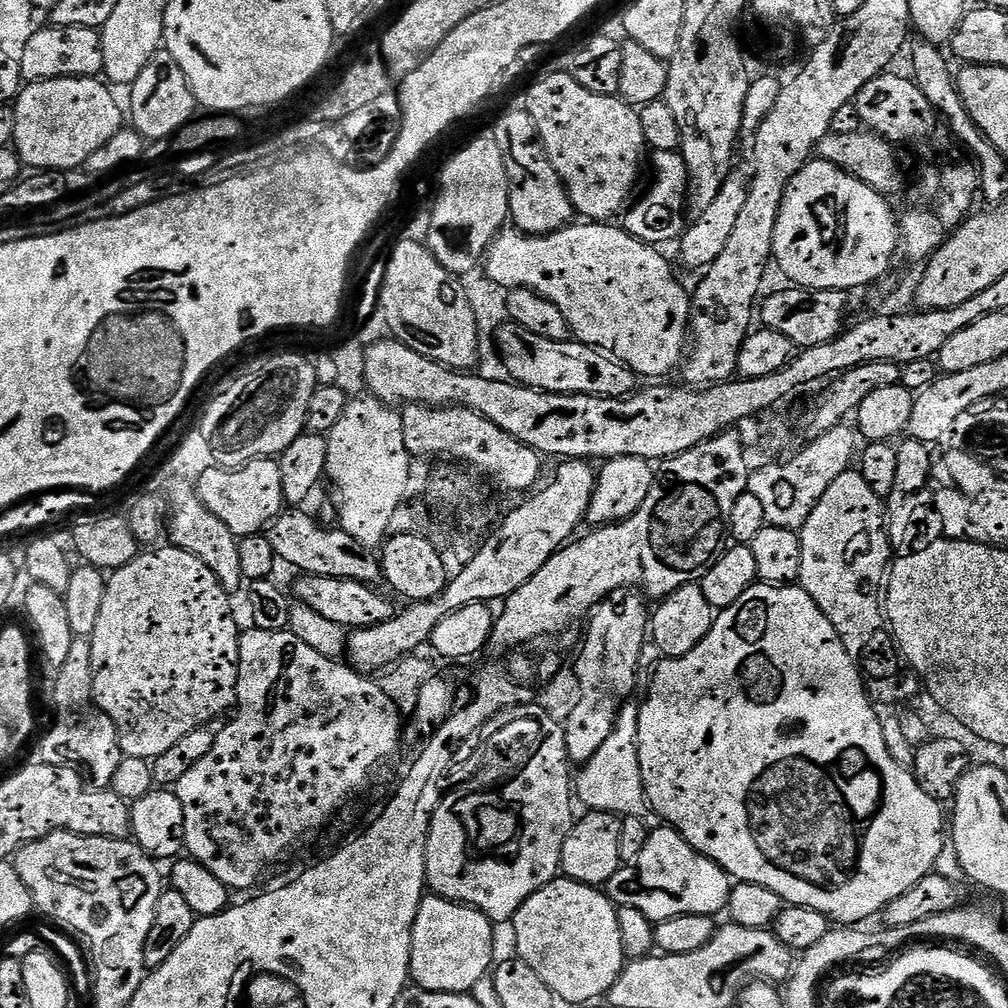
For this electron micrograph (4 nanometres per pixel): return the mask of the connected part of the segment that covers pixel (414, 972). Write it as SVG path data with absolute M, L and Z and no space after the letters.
M435 894L425 895L420 903L418 918L412 927L412 949L410 950L410 980L422 992L459 992L471 993L472 987L483 976L489 975L493 967L492 947L496 944L496 936L492 933L493 921L477 908L469 908L467 904L456 904Z

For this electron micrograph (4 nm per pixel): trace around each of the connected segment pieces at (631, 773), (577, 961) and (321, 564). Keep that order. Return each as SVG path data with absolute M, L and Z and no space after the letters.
M619 738L607 740L602 750L598 750L598 754L594 754L594 758L590 758L579 769L574 780L574 792L579 803L581 800L585 804L585 809L593 812L615 812L621 818L642 818L642 822L646 822L650 830L661 827L660 815L648 805L648 799L644 797L644 783L635 743L623 744Z
M557 878L545 888L538 889L516 912L510 921L516 935L516 952L519 959L538 973L538 978L550 986L557 1001L568 1004L588 1004L591 1000L607 997L608 991L618 982L624 971L626 957L622 946L622 930L618 930L618 908L599 887L577 880Z
M285 510L272 521L267 529L266 535L270 546L274 546L277 557L284 560L292 568L297 568L297 573L307 574L310 576L329 576L330 578L342 578L343 580L357 580L369 586L375 585L382 576L382 564L378 559L377 553L362 546L361 542L356 542L353 537L342 532L334 530L331 532L328 528L323 528L314 517L304 510Z

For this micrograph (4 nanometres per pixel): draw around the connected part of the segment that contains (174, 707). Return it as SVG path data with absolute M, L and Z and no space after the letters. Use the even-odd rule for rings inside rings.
M171 546L153 547L141 551L130 563L115 569L107 577L106 595L102 598L102 611L98 614L98 623L94 625L92 641L92 698L96 707L101 708L114 722L116 731L120 733L120 748L125 756L157 760L166 750L178 746L195 728L208 724L212 720L223 717L224 711L231 709L236 702L236 687L238 686L238 666L240 665L240 634L241 625L236 625L232 617L232 604L229 593L220 585L219 578L200 561L197 556L181 548Z

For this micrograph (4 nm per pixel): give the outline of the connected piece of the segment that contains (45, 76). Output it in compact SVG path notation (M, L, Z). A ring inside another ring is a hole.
M86 26L37 27L34 38L26 42L26 51L20 59L20 79L24 82L57 80L58 78L96 78L103 73L102 42L97 29Z

